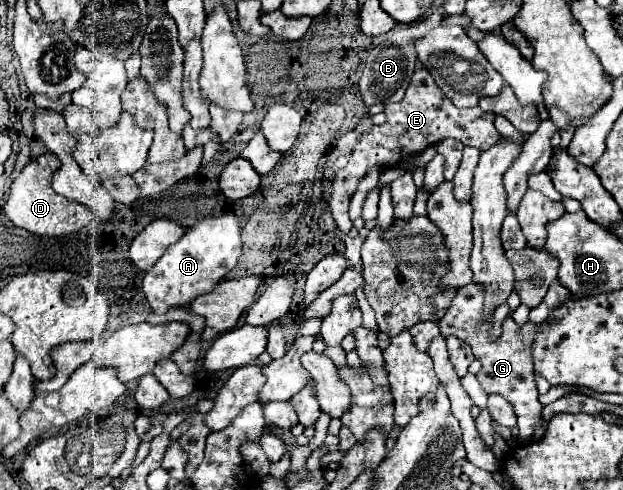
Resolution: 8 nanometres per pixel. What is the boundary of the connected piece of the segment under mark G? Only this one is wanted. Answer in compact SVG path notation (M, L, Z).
M468 283L462 289L458 289L456 297L452 299L452 305L438 324L442 336L456 335L458 339L470 343L474 357L482 361L482 375L476 375L476 377L482 381L482 387L486 389L486 393L500 393L514 405L514 411L518 417L518 429L520 429L518 439L520 443L528 443L532 437L534 425L542 421L540 419L542 405L538 401L538 389L532 377L532 371L534 371L532 347L544 323L526 321L524 325L518 325L512 317L508 317L502 323L502 335L496 341L492 341L490 331L492 331L494 319L492 315L484 317L484 285Z

